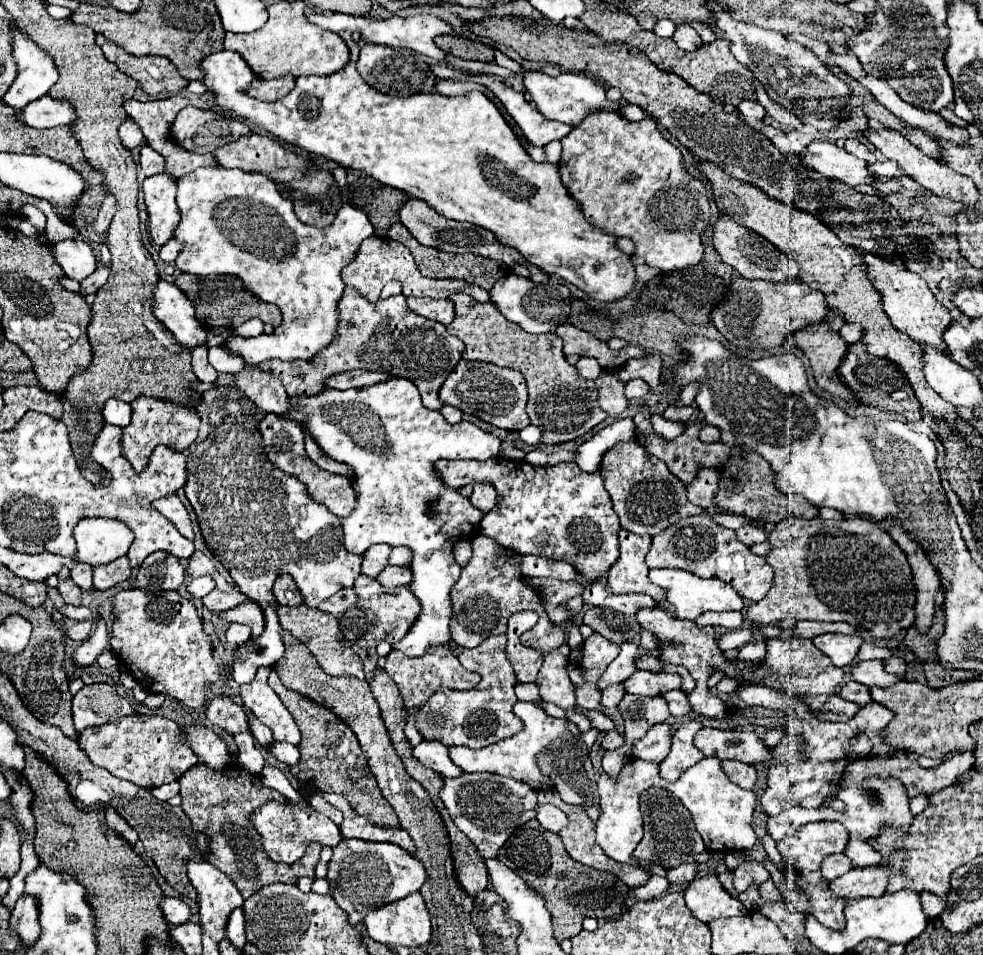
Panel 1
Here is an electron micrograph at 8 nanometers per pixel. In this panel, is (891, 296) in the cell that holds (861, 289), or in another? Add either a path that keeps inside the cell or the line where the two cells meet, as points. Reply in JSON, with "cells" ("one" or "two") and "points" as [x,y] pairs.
{"cells":"two","points":[[859,251],[859,257],[862,259],[867,279],[874,285],[875,291],[879,292],[883,311],[888,315],[892,326],[920,344]]}

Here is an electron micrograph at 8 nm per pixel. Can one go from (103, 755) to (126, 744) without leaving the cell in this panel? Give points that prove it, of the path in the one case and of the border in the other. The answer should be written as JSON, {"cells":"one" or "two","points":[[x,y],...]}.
{"cells":"one","points":[[115,749]]}

